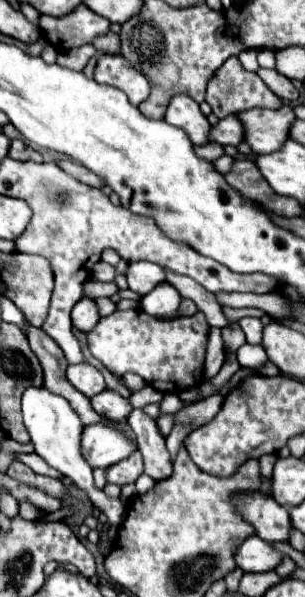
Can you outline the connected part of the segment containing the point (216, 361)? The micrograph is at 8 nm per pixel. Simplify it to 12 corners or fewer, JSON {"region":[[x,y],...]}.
{"region":[[212,327],[204,375],[213,378],[225,362],[221,329]]}

